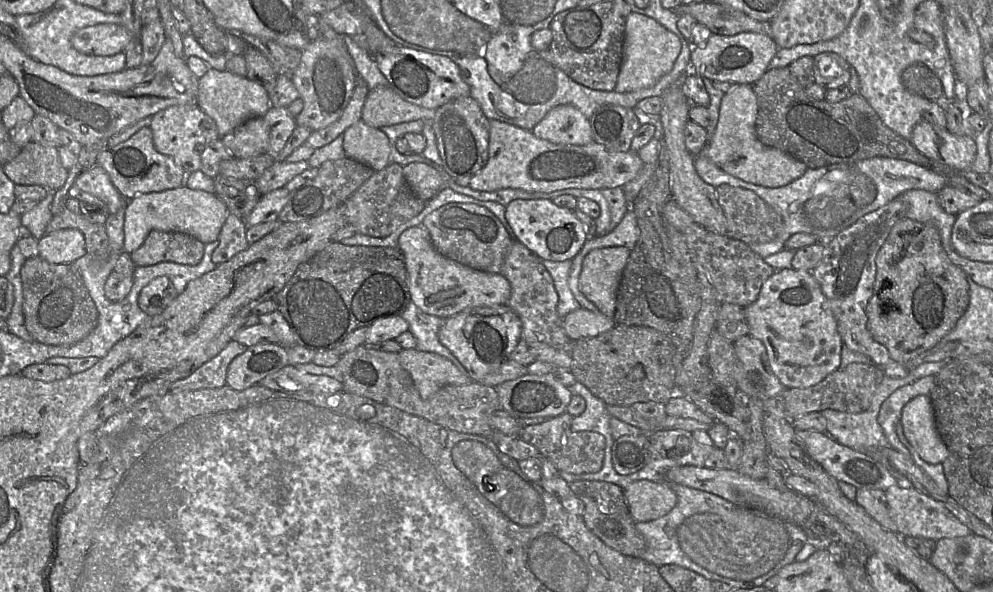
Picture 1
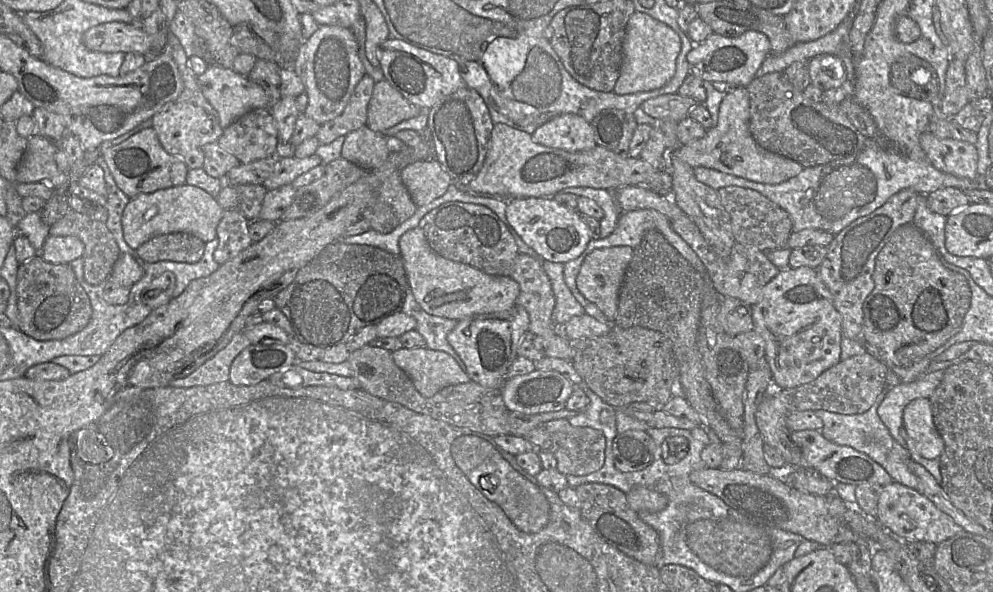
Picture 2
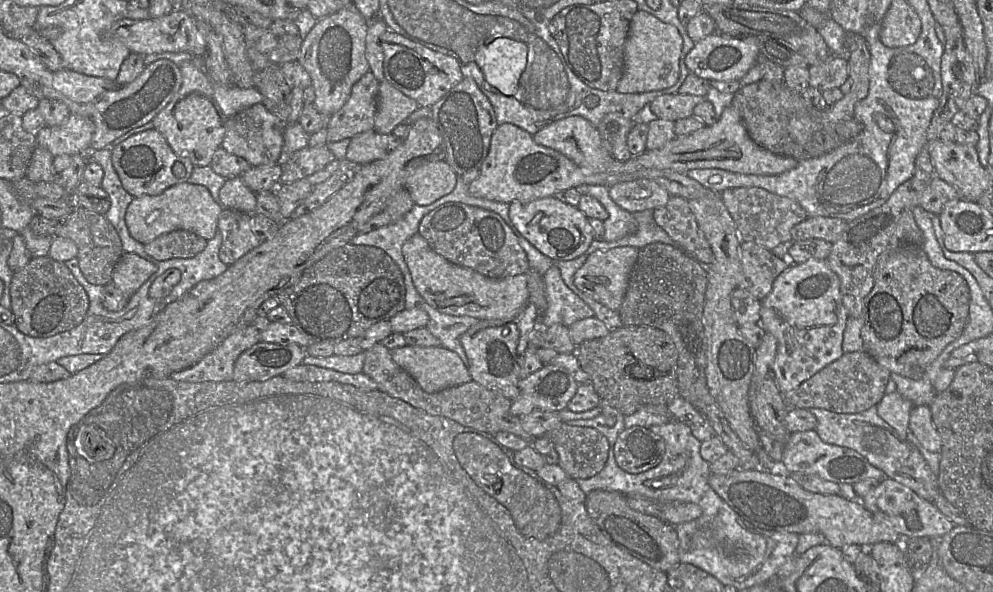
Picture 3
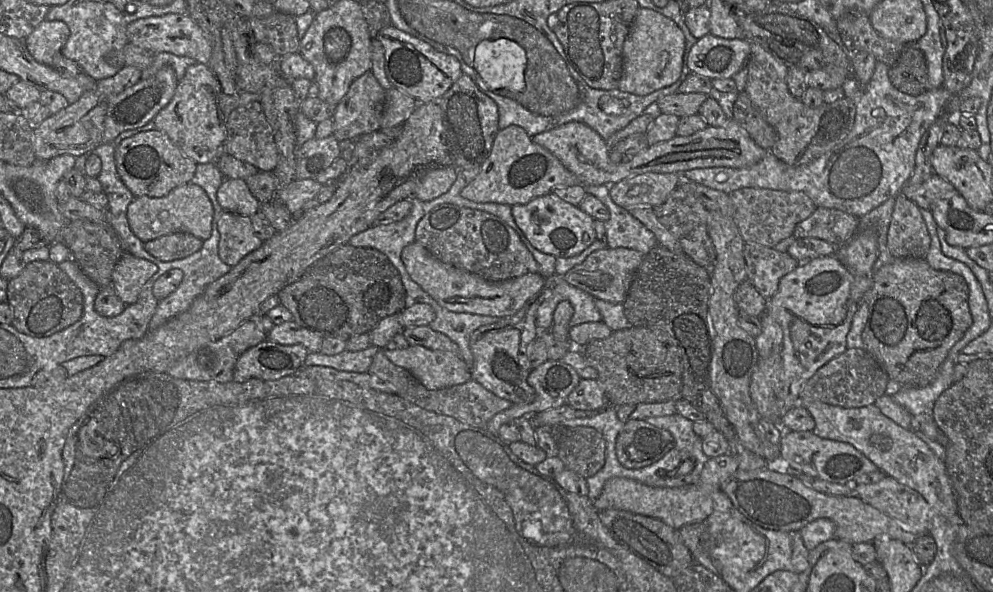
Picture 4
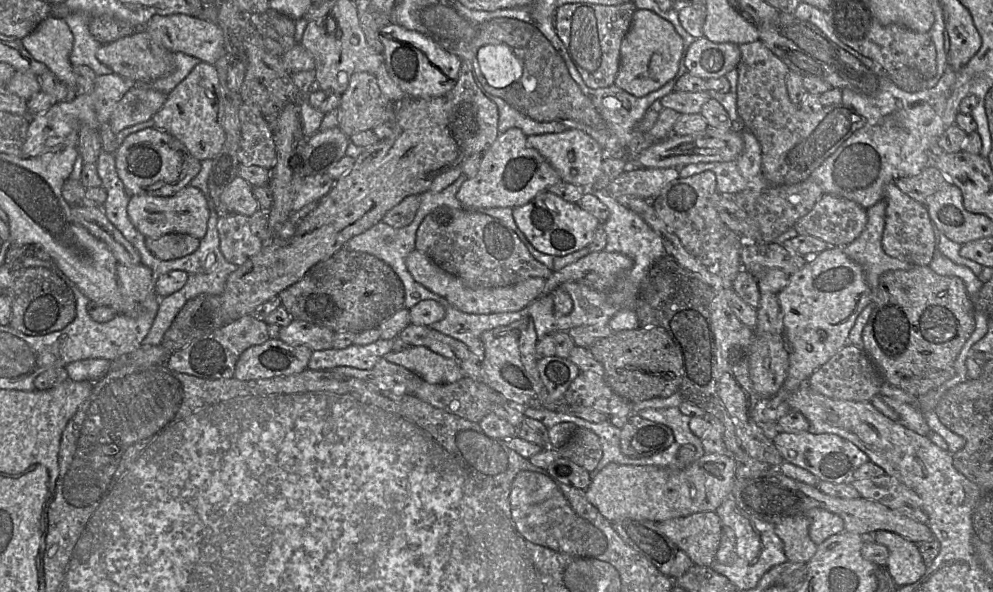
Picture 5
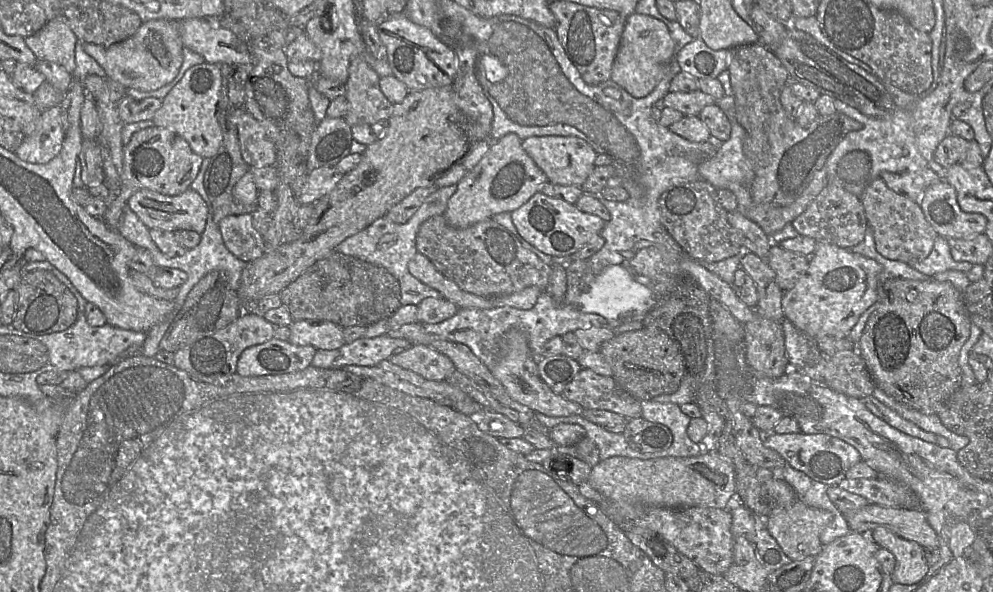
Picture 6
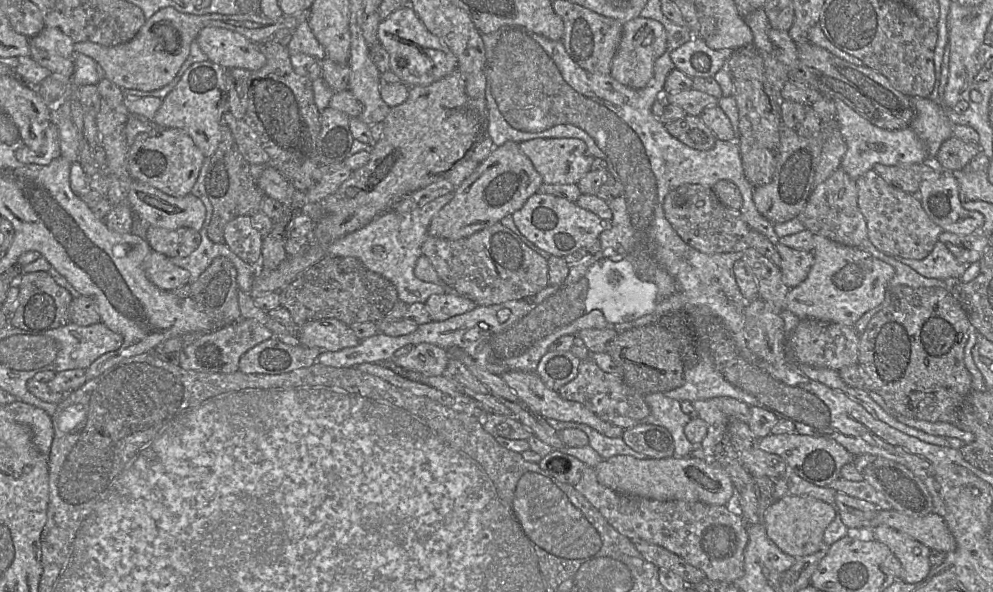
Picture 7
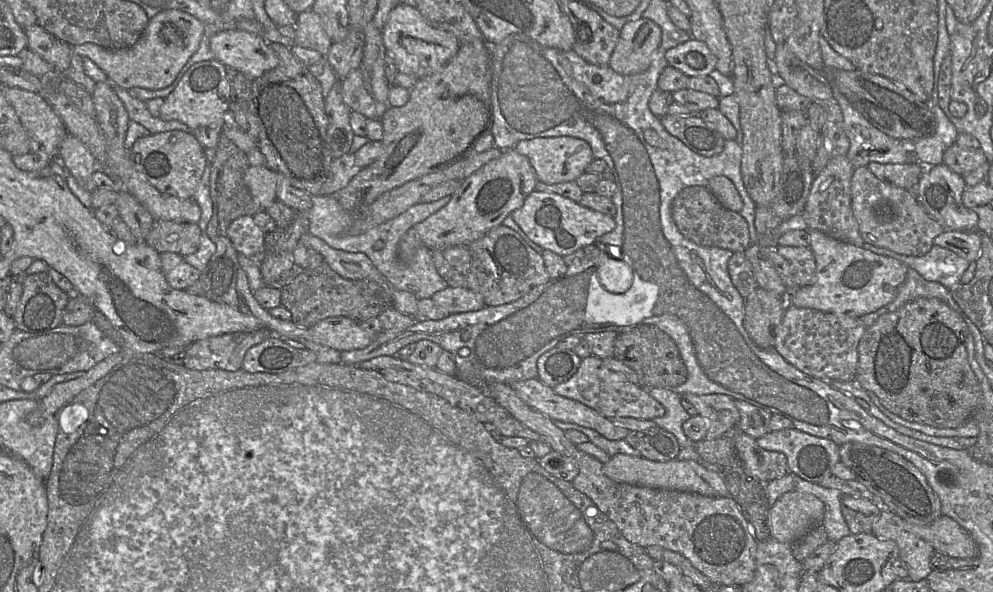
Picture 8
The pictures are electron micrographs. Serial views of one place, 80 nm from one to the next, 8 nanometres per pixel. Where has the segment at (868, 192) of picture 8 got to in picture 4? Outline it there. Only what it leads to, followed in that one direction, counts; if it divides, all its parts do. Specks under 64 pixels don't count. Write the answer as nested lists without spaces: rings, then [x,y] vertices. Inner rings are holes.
[[[902,193],[895,197],[887,248],[895,259],[925,259],[931,239],[921,209]]]

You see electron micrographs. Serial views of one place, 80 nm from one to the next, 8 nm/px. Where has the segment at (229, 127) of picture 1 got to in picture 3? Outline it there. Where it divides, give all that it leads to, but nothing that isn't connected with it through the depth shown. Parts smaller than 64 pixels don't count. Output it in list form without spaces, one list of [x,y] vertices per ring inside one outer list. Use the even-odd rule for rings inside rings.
[[[214,84],[214,98],[226,118],[263,101],[257,88],[242,89],[233,84],[229,86]]]

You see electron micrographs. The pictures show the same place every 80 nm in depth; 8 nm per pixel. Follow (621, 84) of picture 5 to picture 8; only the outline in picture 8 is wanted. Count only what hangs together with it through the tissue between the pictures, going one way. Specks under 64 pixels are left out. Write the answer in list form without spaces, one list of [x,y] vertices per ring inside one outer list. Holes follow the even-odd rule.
[[[641,18],[627,23],[620,30],[609,66],[621,75],[642,73],[649,68],[661,40],[662,31],[652,20]]]

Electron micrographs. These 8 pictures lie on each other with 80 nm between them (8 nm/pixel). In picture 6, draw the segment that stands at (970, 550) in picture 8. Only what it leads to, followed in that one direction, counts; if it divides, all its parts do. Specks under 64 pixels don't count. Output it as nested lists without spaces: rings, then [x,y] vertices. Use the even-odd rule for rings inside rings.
[[[869,503],[850,513],[846,520],[852,532],[863,533],[883,527],[904,539],[918,543],[923,548],[939,548],[937,534],[927,521],[923,510],[907,510]]]

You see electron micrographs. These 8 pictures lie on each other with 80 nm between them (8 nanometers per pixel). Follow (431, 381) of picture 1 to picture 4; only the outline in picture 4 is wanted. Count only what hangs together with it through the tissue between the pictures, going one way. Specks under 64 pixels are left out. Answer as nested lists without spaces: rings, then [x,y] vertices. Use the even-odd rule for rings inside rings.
[[[423,346],[383,350],[393,364],[409,371],[428,389],[447,388],[472,379],[465,361],[451,352],[430,350]]]

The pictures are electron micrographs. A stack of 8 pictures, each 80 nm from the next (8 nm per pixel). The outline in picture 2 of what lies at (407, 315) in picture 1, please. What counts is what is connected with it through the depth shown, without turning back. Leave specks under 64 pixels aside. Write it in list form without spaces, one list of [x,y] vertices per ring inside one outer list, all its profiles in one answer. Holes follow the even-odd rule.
[[[407,278],[407,296],[403,305],[402,312],[413,317],[416,320],[417,322],[416,330],[424,337],[427,348],[446,352],[457,361],[457,363],[460,365],[460,367],[463,370],[466,371],[466,366],[464,362],[462,361],[458,353],[452,348],[452,346],[448,342],[448,334],[455,328],[458,321],[455,319],[448,319],[445,317],[435,316],[425,312],[421,308],[419,303],[416,301],[409,287],[408,278]]]

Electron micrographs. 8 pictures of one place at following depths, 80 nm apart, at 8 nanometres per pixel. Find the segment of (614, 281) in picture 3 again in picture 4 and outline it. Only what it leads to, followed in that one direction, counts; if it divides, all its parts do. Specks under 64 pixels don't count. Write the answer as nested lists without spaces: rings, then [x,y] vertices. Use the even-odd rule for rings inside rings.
[[[625,247],[596,250],[588,255],[583,262],[571,268],[564,275],[555,273],[546,278],[543,288],[527,303],[541,304],[550,295],[554,287],[559,282],[564,281],[587,292],[594,298],[611,303],[623,303],[628,294],[633,275],[642,261],[642,257],[643,254],[640,252]]]

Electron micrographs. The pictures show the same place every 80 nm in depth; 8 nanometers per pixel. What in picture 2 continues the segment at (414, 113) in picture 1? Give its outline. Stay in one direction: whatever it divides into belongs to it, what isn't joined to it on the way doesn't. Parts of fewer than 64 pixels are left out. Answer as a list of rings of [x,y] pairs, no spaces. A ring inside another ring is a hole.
[[[383,79],[375,83],[368,105],[366,126],[374,132],[384,133],[400,122],[429,110],[409,102],[387,80]]]

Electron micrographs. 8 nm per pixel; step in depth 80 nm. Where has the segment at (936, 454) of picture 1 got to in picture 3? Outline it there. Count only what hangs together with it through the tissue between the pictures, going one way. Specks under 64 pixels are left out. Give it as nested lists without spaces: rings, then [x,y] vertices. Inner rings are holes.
[[[913,406],[910,413],[909,429],[925,449],[931,452],[940,452],[942,440],[933,424],[930,406]]]

